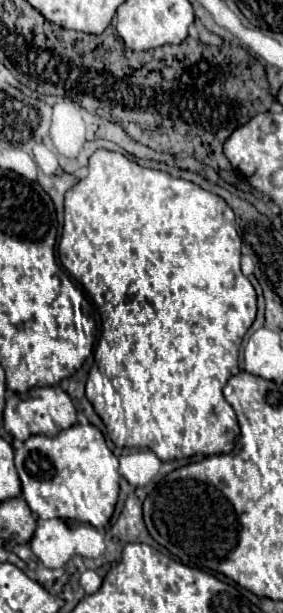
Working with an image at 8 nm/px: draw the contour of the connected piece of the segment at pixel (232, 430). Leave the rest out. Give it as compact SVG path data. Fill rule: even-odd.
M106 148L96 150L90 156L88 176L66 192L64 230L58 244L58 258L92 296L102 318L102 340L95 349L96 353L94 351L95 362L88 372L85 395L92 400L96 414L100 418L104 416L102 422L106 424L106 430L118 448L150 448L164 462L188 458L192 454L224 454L234 448L240 428L232 406L224 400L222 388L232 376L232 368L238 364L238 348L256 318L256 290L240 270L240 244L242 240L234 228L234 212L218 194L212 194L190 180L172 178L166 172L144 168L120 152Z

